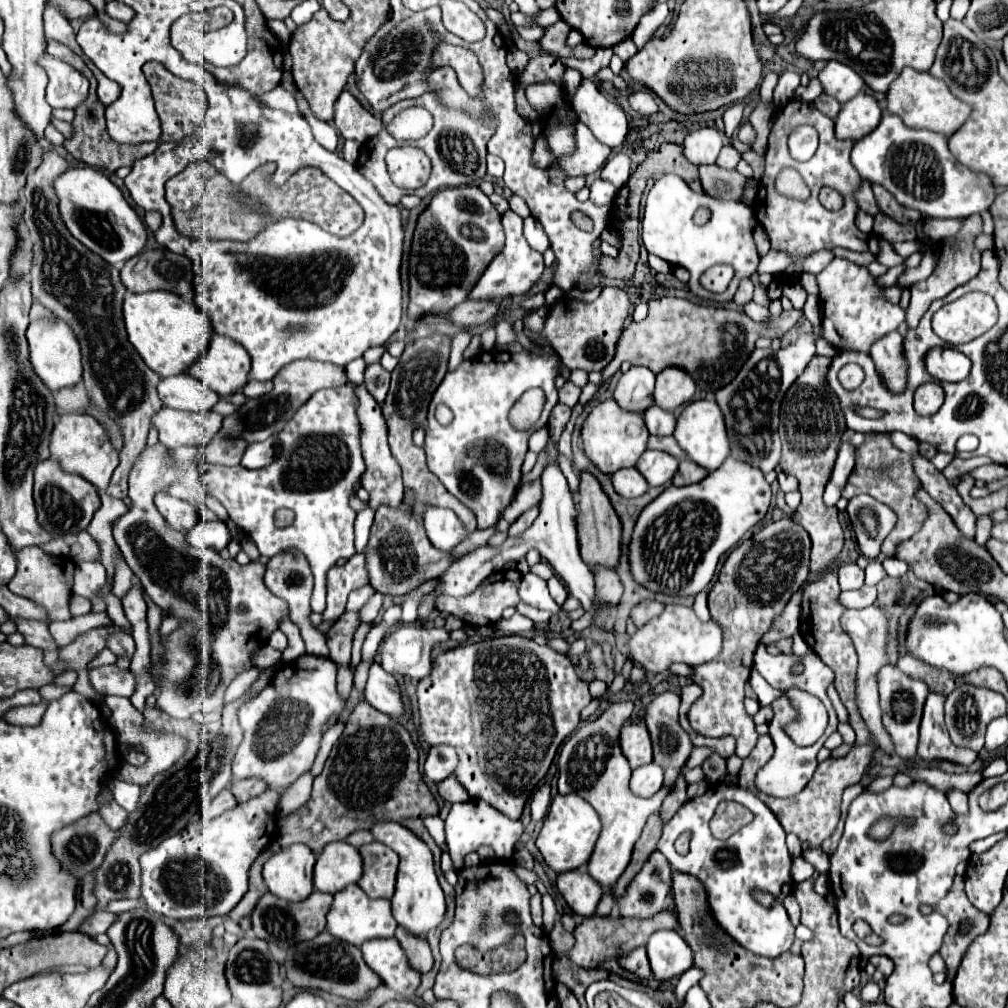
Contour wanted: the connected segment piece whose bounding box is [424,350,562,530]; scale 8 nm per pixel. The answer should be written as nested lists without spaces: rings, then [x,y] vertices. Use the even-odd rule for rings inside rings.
[[[492,350],[464,360],[462,366],[446,374],[442,384],[436,388],[428,408],[428,430],[424,440],[428,468],[452,496],[474,512],[478,530],[494,526],[500,520],[502,510],[514,500],[522,480],[522,462],[528,450],[528,438],[534,430],[546,426],[548,416],[558,402],[556,378],[560,374],[562,360],[558,354],[548,354],[546,358],[530,350],[522,350],[518,354]],[[528,388],[542,388],[548,392],[548,402],[536,426],[526,432],[518,432],[510,426],[508,412]],[[438,404],[446,404],[454,412],[452,424],[442,426],[434,418]]]

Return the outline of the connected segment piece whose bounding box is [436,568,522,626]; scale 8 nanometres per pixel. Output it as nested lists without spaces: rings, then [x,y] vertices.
[[[504,568],[492,576],[488,576],[472,594],[462,596],[462,598],[452,598],[452,596],[440,596],[436,602],[436,610],[448,612],[456,618],[460,618],[468,626],[490,626],[502,618],[504,608],[516,606],[520,602],[518,596],[518,586],[520,586],[520,572],[516,568]]]

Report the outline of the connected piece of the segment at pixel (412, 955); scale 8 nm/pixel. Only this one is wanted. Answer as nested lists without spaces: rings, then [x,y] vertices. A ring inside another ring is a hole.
[[[402,926],[396,928],[396,940],[400,942],[400,946],[404,948],[410,964],[420,970],[420,972],[428,972],[434,964],[432,960],[432,952],[430,946],[426,942],[426,938],[410,938],[410,934],[406,934],[406,930],[402,930]]]

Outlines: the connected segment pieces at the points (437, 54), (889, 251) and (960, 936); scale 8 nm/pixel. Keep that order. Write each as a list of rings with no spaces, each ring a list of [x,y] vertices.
[[[438,42],[432,50],[432,66],[448,64],[456,70],[458,81],[462,88],[471,97],[480,97],[482,94],[483,71],[476,60],[476,56],[468,49],[460,46],[452,46],[448,42]]]
[[[880,238],[880,252],[878,252],[876,260],[882,262],[884,266],[888,266],[888,268],[904,262],[904,258],[900,258],[900,256],[896,254],[896,250],[892,248],[892,244],[890,244],[888,240],[884,240],[884,238]]]
[[[962,876],[954,878],[952,888],[948,890],[946,898],[942,898],[942,902],[936,904],[936,910],[942,916],[946,916],[946,920],[950,922],[946,938],[938,952],[948,966],[946,980],[952,982],[952,978],[958,970],[958,964],[960,964],[964,952],[968,950],[970,942],[988,930],[990,916],[982,914],[980,910],[974,910],[972,902],[966,898]]]

